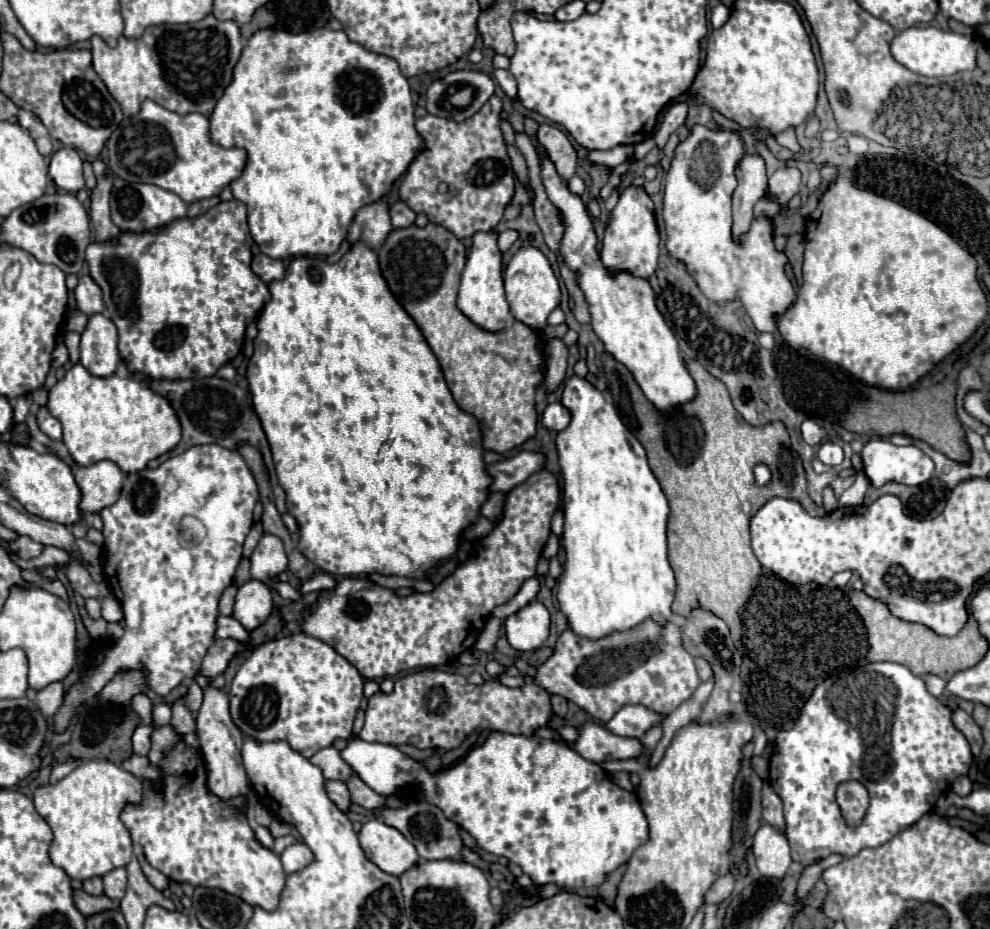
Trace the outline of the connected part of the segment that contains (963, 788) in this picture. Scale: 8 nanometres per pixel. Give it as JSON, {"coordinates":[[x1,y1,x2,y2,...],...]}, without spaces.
{"coordinates":[[962,775,962,777,958,777,958,779,954,781,952,789,954,789,954,793,956,793,956,795,966,797,966,795,972,791,972,783,970,783,970,779,968,779,966,775]]}

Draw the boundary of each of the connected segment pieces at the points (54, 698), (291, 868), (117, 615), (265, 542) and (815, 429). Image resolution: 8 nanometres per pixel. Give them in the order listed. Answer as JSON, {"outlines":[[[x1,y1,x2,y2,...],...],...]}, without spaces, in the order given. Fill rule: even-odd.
{"outlines":[[[54,681,50,685,46,685,42,691,38,691,38,707,44,715,54,715,60,705,62,705,62,699,64,699,64,683,62,681]],[[296,843,286,847,286,851,280,855,280,861,286,873,296,873,314,861,314,853,304,843]],[[102,599,102,617,108,621,108,623,120,623,122,621,122,607,116,599]],[[264,535,254,549,252,557,252,579,258,581,268,581,270,577,286,571,288,567,288,557,284,553,282,541,276,535]],[[806,419,806,421,802,423,800,431,802,431,802,439,804,439,804,443,808,443,808,445,818,445,818,443,822,441,824,433,826,433,826,429,818,427,818,425,816,425,814,421,810,421,810,419]]]}

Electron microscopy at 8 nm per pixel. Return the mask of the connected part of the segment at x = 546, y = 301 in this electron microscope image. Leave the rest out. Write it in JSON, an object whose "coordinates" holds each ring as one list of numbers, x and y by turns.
{"coordinates":[[522,247,510,259,504,271,504,287,506,287,506,299,508,299,512,315,534,331,542,331,546,327,548,315,560,305,558,279,548,259,544,257,544,253,540,253,536,247]]}

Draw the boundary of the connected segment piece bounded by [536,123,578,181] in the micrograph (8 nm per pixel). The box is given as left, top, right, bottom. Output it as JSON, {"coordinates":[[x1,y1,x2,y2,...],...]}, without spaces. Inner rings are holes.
{"coordinates":[[548,123,540,125,536,137,538,137,540,145,546,149,546,155,554,163,560,179,570,181,570,177,574,175,576,165,578,165,578,155,576,155,576,149,572,147,570,137,560,127,548,125]]}

